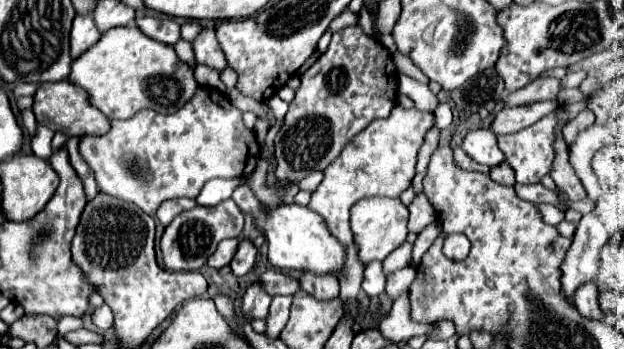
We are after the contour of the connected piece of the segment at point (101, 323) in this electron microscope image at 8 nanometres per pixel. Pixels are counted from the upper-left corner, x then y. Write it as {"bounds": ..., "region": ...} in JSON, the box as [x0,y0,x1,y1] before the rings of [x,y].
{"bounds":[90,305,112,331],"region":[[[100,305],[100,307],[92,309],[90,317],[92,317],[92,323],[94,323],[98,329],[102,329],[102,331],[112,327],[112,311],[110,311],[108,305]]]}

